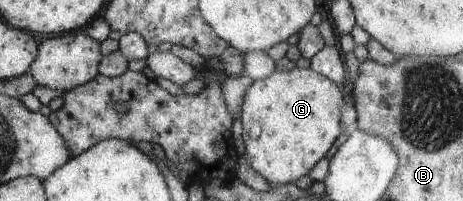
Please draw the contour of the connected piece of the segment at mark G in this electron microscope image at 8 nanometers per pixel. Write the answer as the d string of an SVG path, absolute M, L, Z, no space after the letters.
M292 68L290 71L274 70L265 79L254 80L245 91L241 105L243 131L241 139L249 164L275 185L296 182L322 159L340 137L340 89L334 80L318 75L312 68Z

